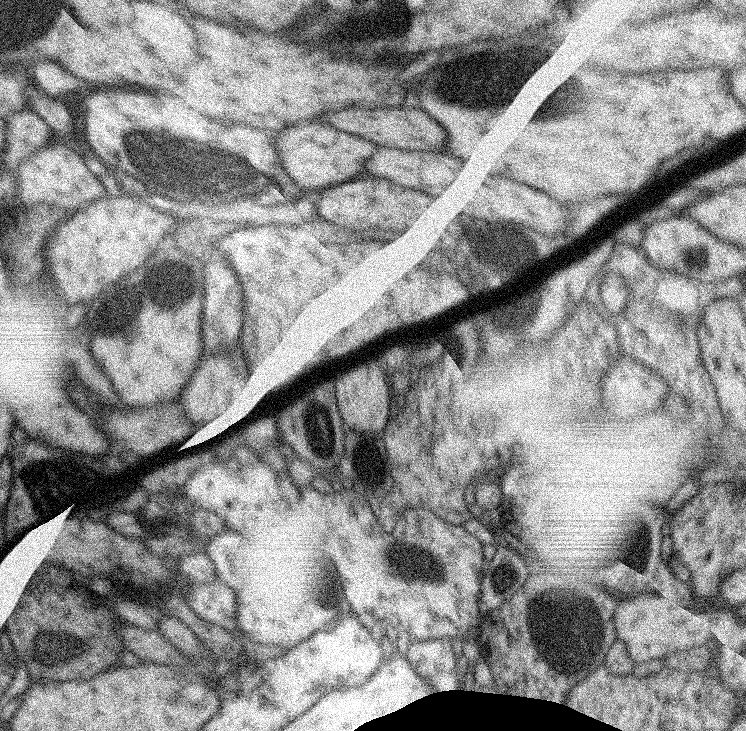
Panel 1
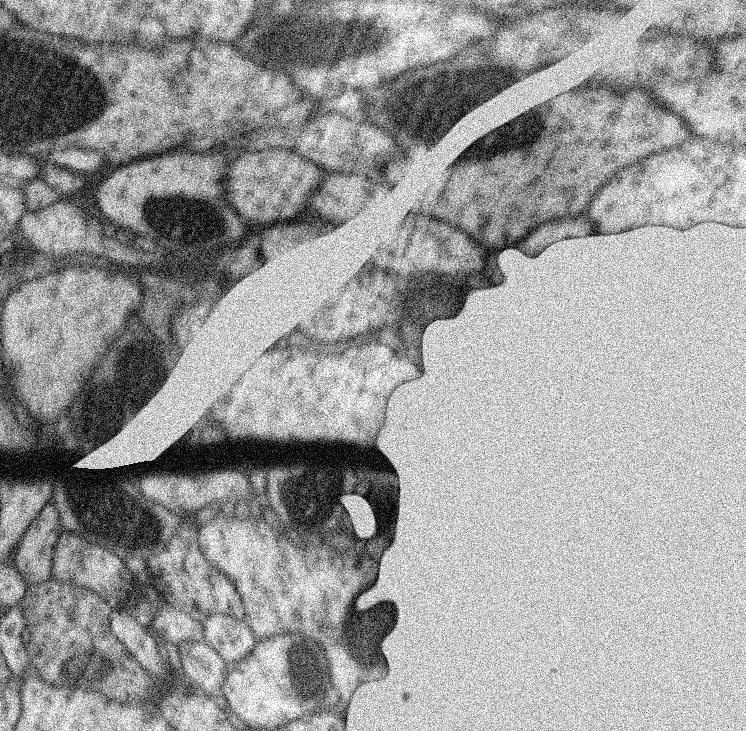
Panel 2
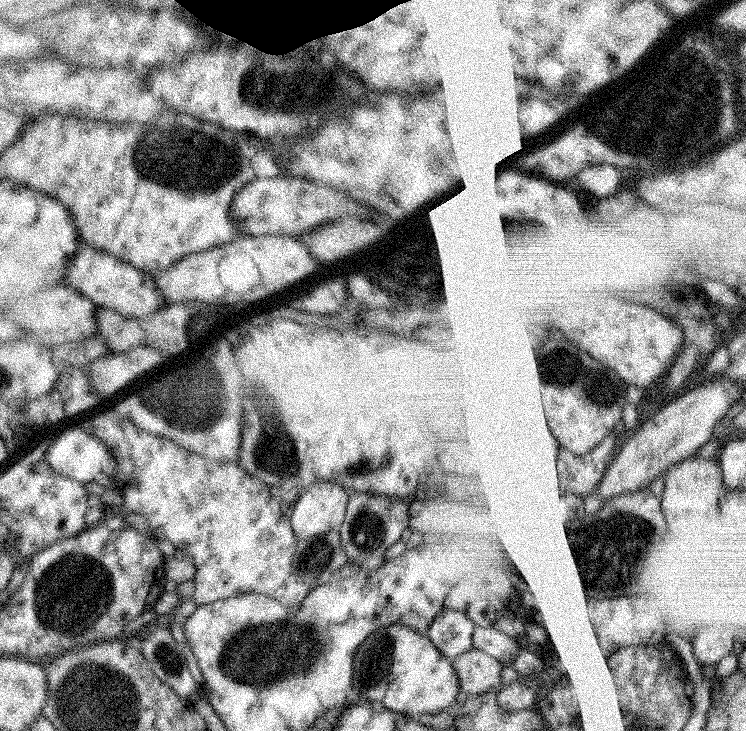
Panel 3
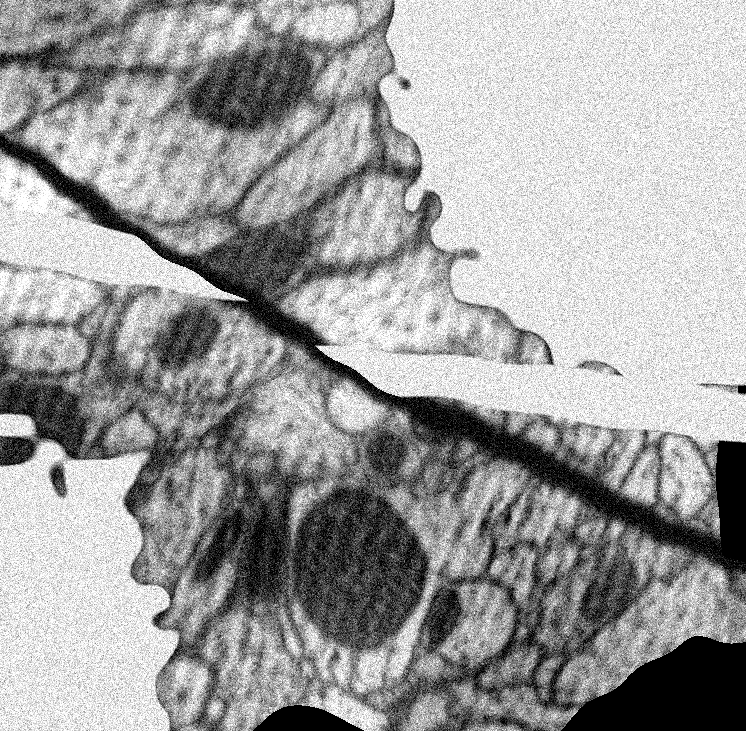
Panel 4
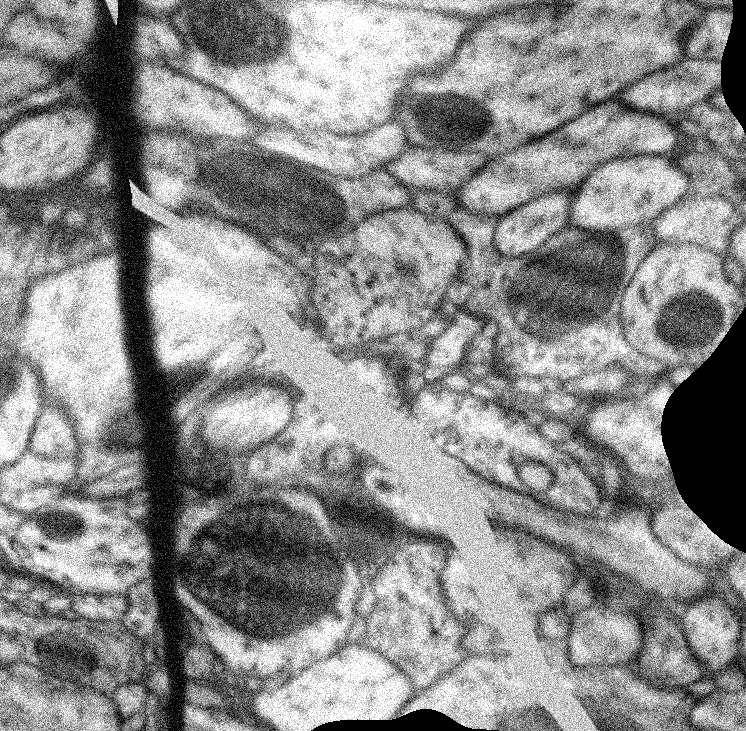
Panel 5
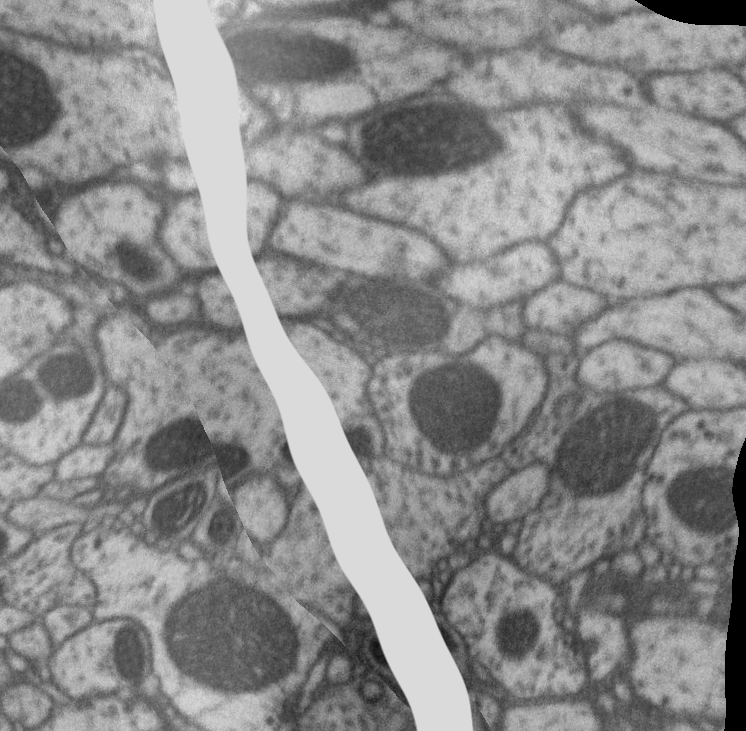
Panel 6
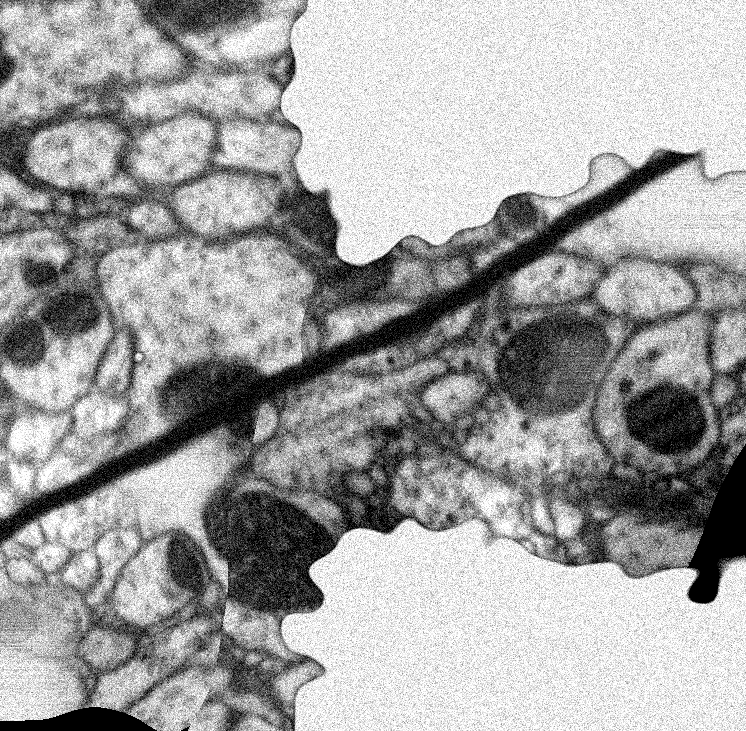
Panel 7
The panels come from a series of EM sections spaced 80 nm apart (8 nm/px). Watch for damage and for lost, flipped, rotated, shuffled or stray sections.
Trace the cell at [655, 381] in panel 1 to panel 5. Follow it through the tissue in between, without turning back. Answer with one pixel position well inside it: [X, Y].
[447, 350]

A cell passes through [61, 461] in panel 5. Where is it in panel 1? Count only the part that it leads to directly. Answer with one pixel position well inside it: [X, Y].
[220, 391]

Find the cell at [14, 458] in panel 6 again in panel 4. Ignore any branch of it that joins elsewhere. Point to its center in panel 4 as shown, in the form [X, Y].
[594, 442]

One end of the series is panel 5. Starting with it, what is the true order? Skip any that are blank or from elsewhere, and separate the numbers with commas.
5, 4, 7, 6, 2, 3, 1

